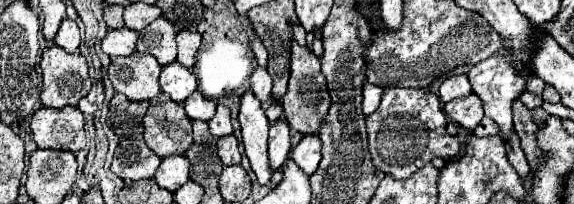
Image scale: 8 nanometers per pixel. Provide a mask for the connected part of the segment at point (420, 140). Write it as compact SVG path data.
M388 88L376 112L366 116L372 162L394 180L410 178L434 158L450 158L460 152L460 142L446 132L446 116L440 98L424 88Z

